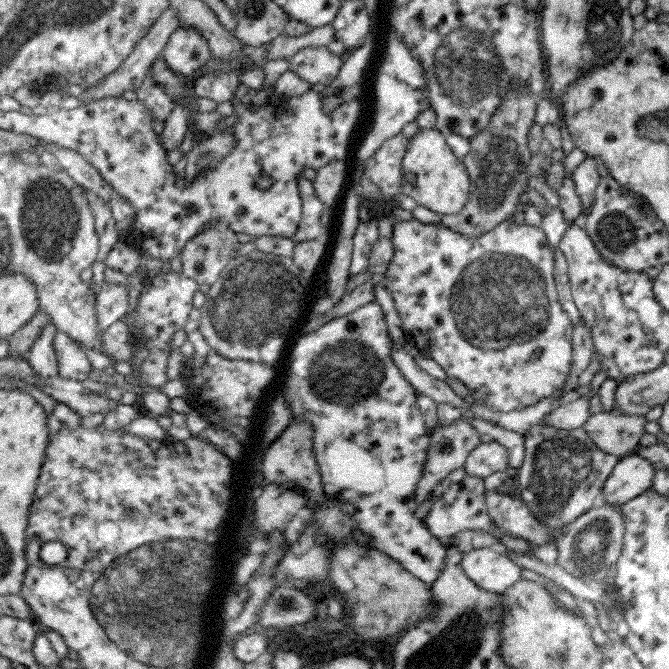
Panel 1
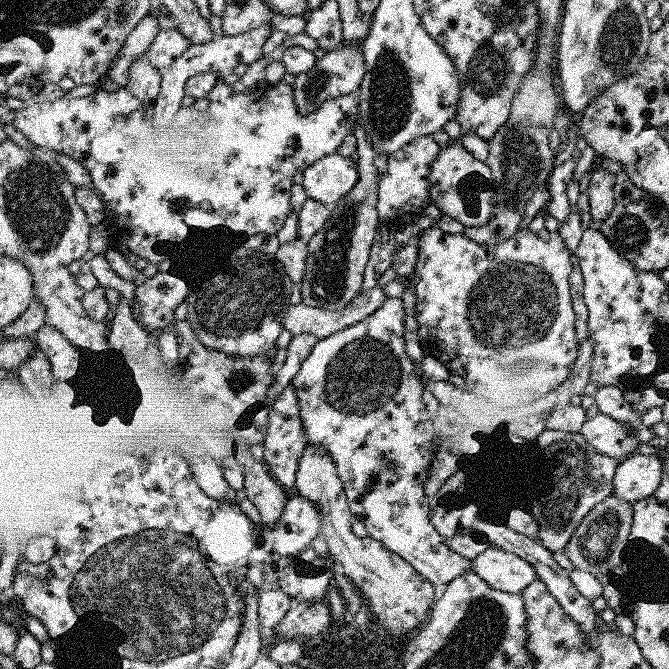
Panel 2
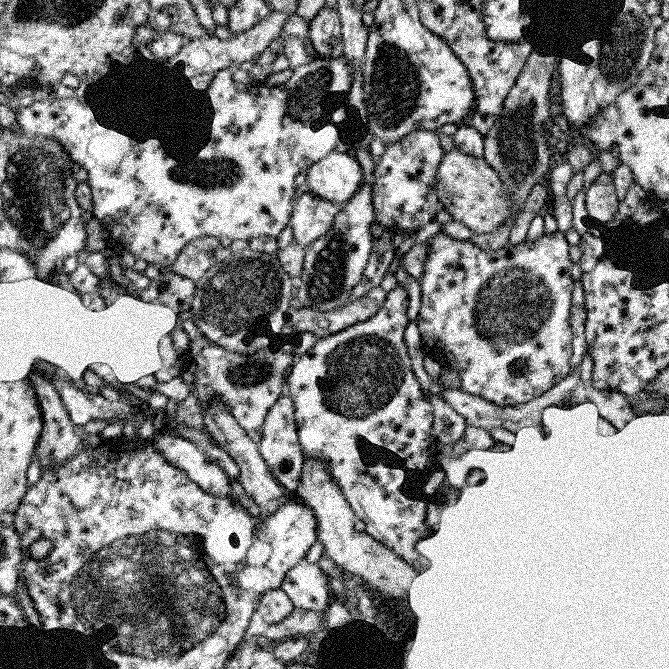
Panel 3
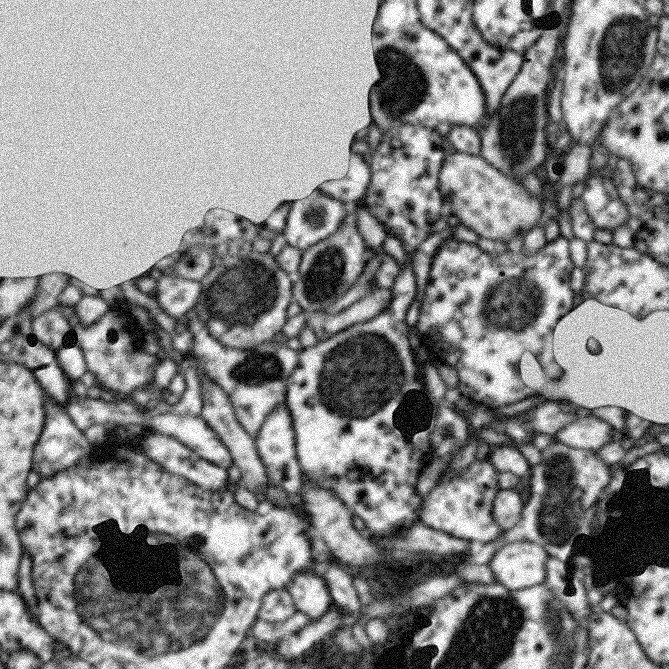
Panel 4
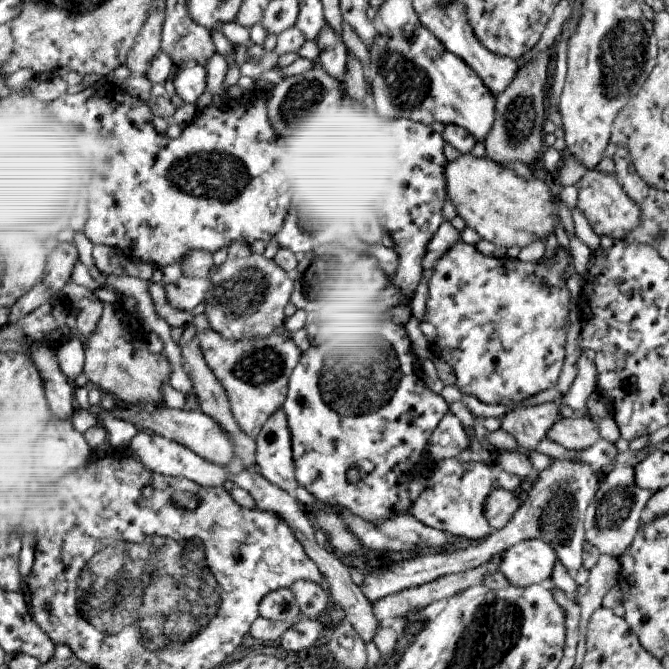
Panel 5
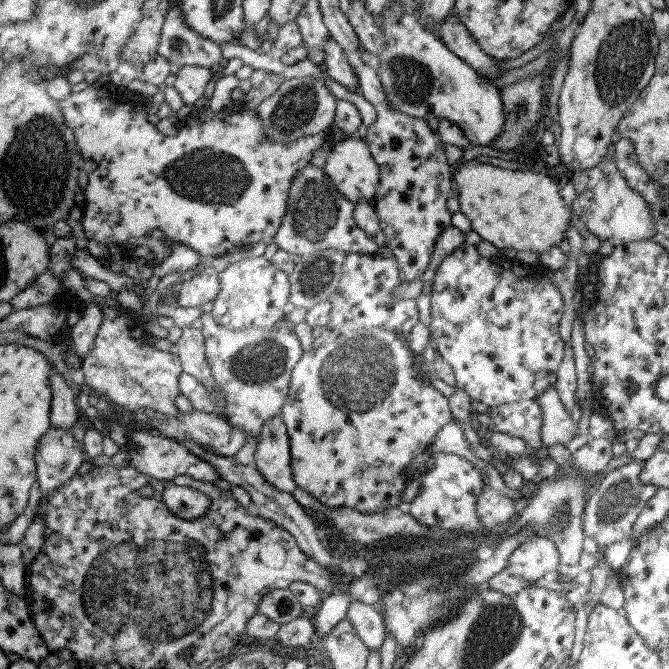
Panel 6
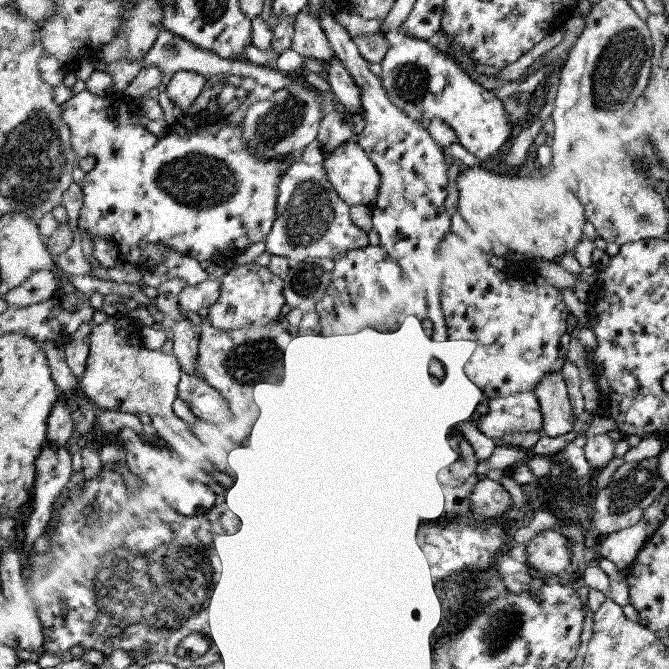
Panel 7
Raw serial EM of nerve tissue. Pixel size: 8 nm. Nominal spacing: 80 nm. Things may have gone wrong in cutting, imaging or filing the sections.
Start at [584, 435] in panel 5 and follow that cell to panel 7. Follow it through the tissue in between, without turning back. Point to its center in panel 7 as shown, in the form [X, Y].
[559, 417]

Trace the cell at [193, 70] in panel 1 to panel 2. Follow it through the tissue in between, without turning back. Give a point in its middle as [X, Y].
[170, 46]

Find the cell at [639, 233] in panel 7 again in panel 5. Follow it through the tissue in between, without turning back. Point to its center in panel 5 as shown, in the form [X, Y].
[614, 215]

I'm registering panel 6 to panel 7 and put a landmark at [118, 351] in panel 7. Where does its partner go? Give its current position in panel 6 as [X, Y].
[123, 347]

